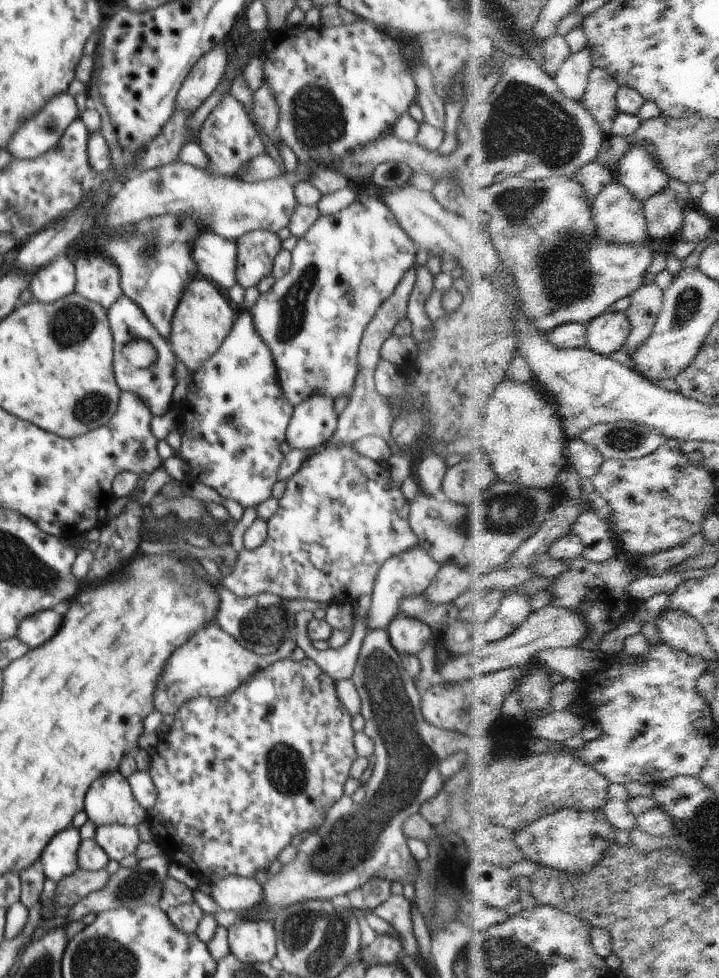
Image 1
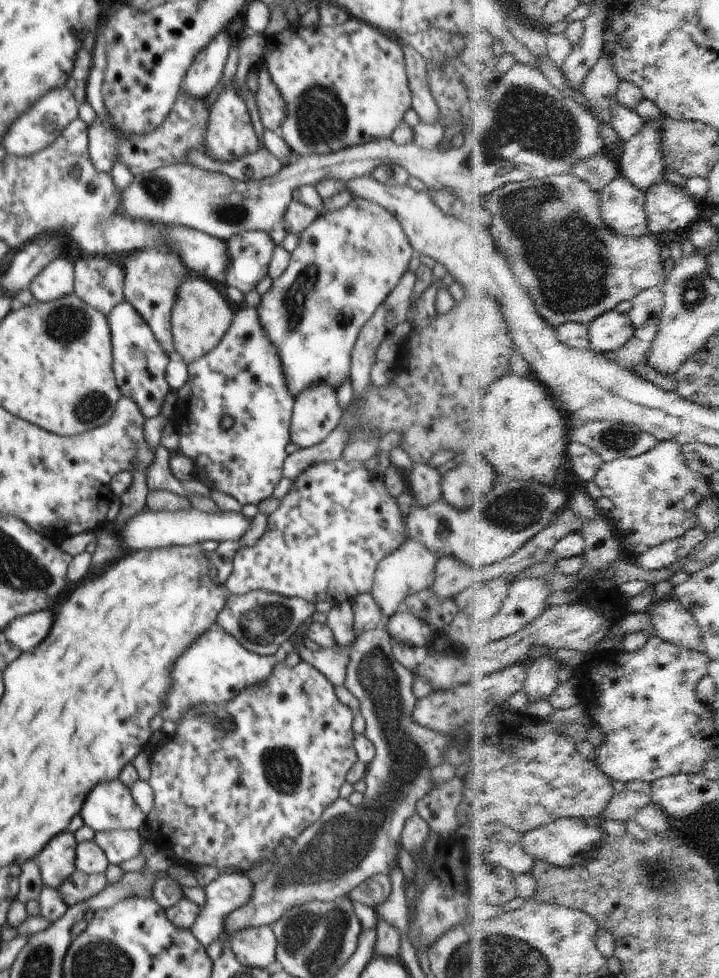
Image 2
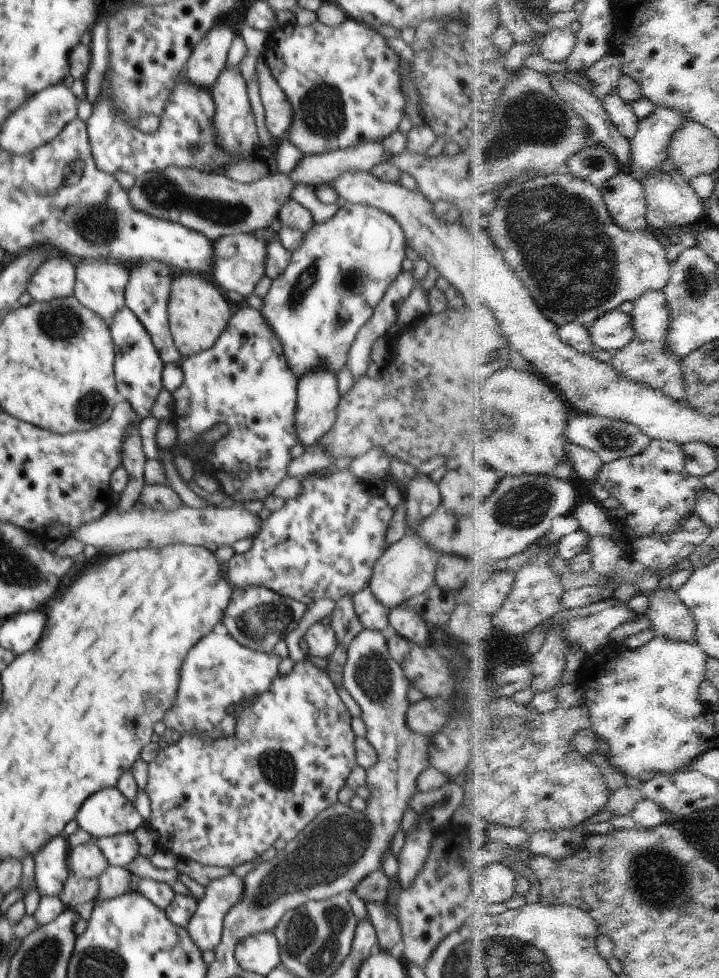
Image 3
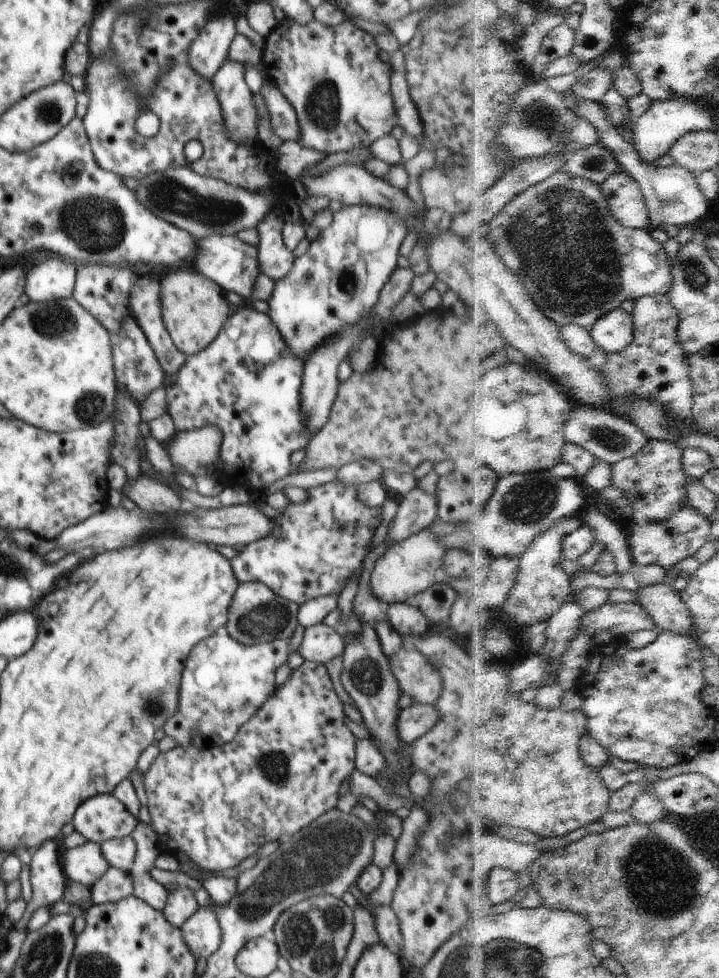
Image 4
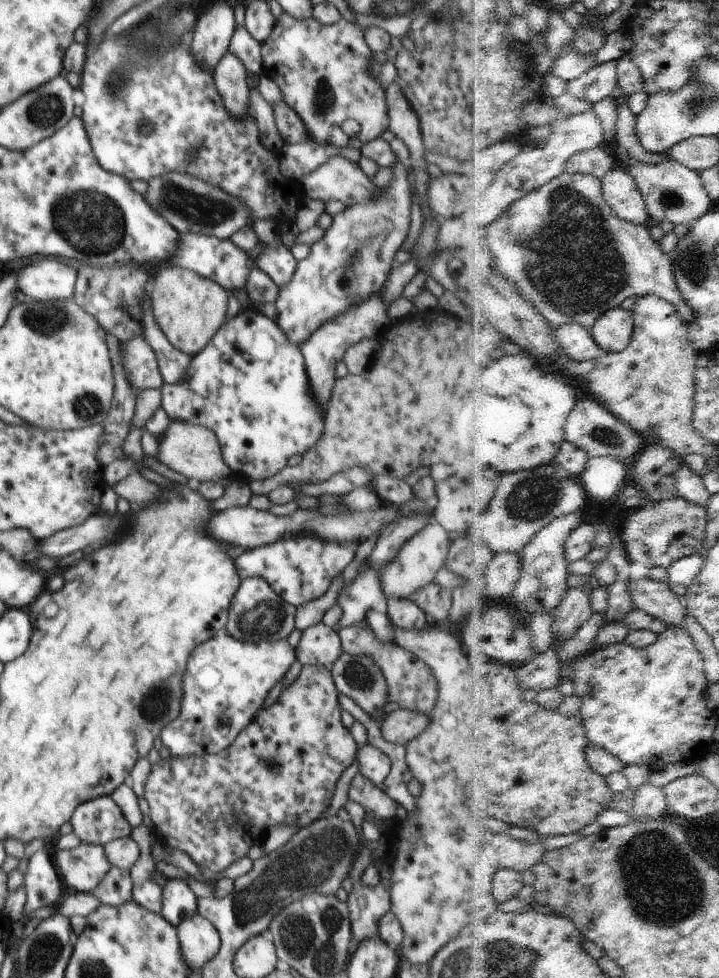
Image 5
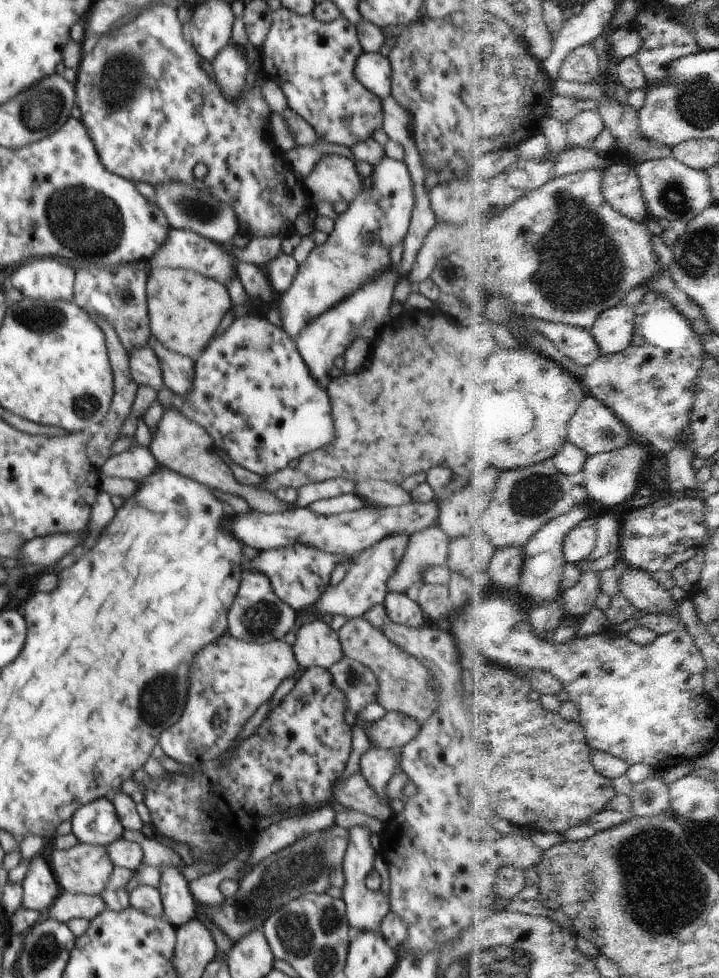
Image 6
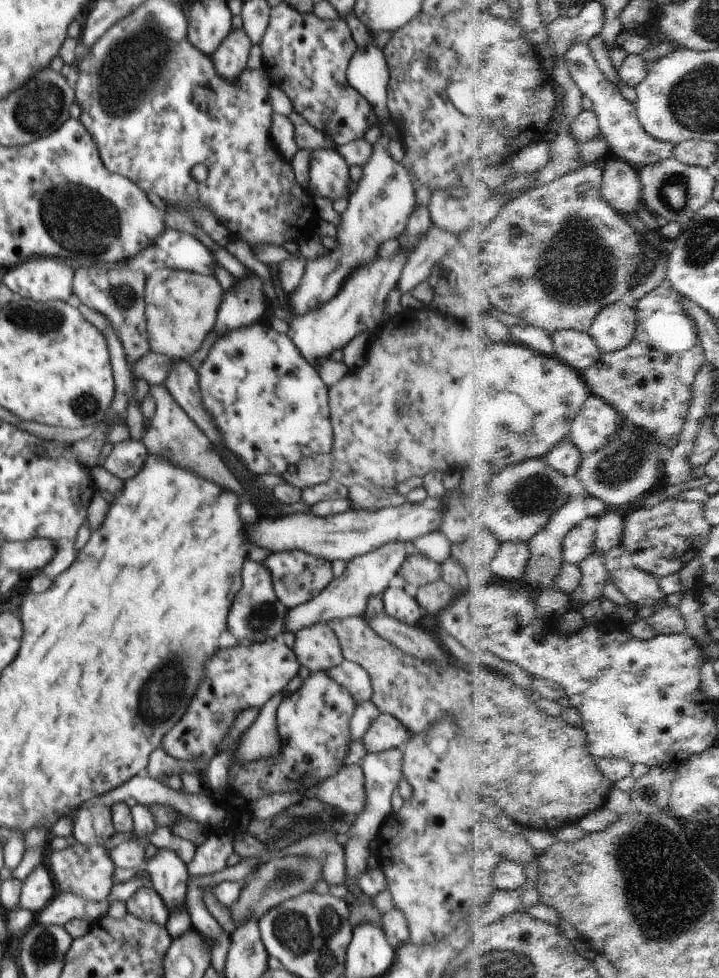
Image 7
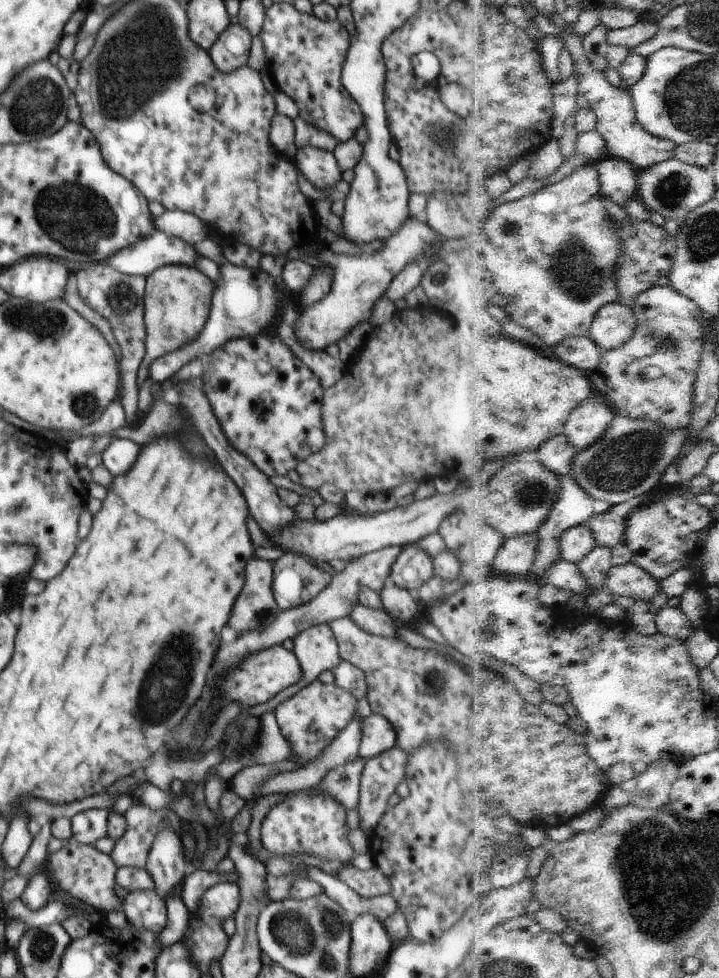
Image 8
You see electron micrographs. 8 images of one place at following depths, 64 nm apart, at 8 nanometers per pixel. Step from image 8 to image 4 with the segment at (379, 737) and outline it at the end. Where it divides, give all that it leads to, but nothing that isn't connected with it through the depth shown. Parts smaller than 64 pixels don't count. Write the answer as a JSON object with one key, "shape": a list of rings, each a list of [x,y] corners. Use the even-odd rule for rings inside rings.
{"shape":[[[417,703],[400,710],[397,717],[397,736],[404,743],[414,743],[429,729],[432,729],[439,717],[434,705],[418,705]]]}

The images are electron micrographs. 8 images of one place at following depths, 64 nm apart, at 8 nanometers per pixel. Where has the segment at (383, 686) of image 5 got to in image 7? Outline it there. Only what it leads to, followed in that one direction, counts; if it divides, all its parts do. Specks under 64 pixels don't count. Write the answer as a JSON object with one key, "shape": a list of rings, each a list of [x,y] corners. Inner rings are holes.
{"shape":[[[344,659],[342,664],[334,666],[327,674],[342,688],[345,688],[354,702],[370,701],[372,698],[372,682],[370,676],[360,664]]]}

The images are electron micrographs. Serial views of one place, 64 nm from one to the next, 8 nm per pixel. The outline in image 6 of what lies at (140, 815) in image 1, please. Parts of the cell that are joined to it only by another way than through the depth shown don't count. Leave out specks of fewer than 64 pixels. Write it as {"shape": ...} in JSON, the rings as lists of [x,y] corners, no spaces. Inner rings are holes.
{"shape":[[[102,797],[80,806],[70,821],[72,832],[80,843],[107,847],[121,839],[124,833],[110,797]]]}

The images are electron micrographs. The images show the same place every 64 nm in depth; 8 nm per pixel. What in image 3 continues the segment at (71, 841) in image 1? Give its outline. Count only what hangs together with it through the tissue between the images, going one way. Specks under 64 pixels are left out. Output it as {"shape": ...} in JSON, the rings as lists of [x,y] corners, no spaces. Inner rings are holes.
{"shape":[[[61,834],[33,856],[33,878],[40,898],[59,897],[62,893],[69,876],[69,850],[68,838]]]}

